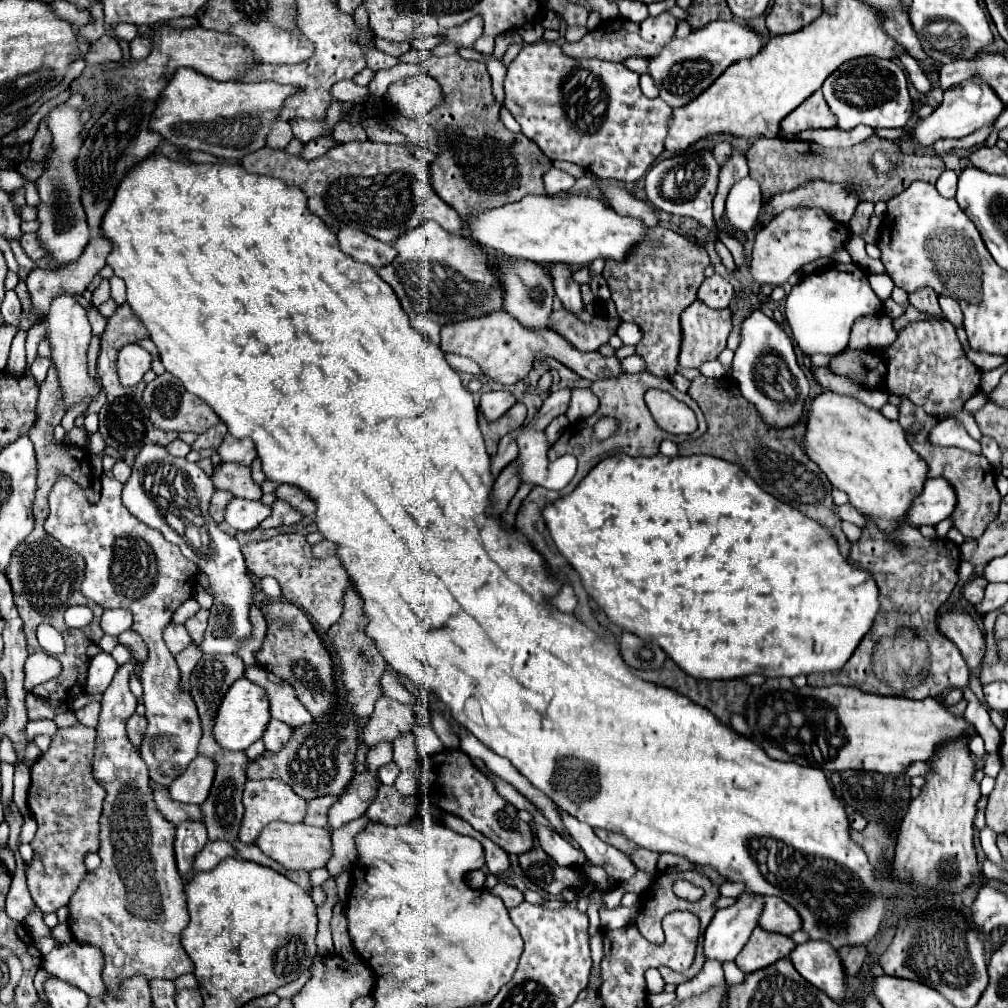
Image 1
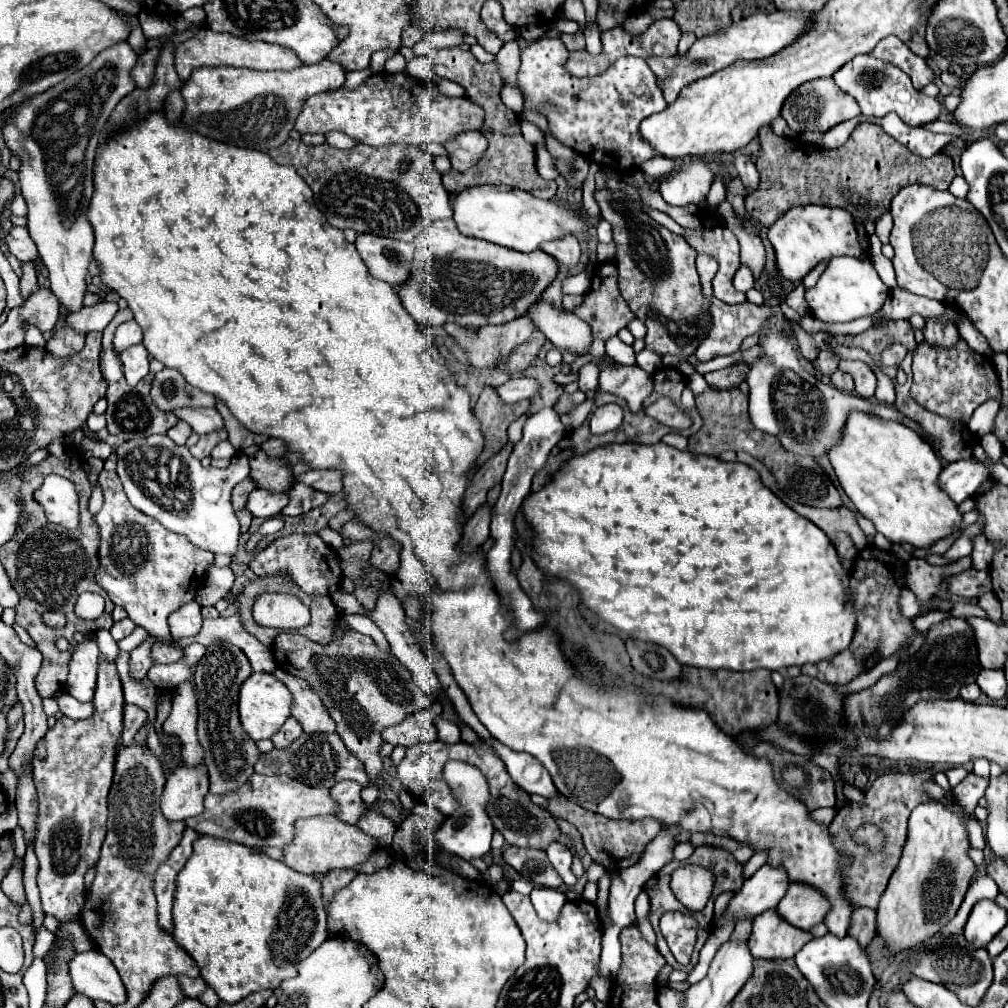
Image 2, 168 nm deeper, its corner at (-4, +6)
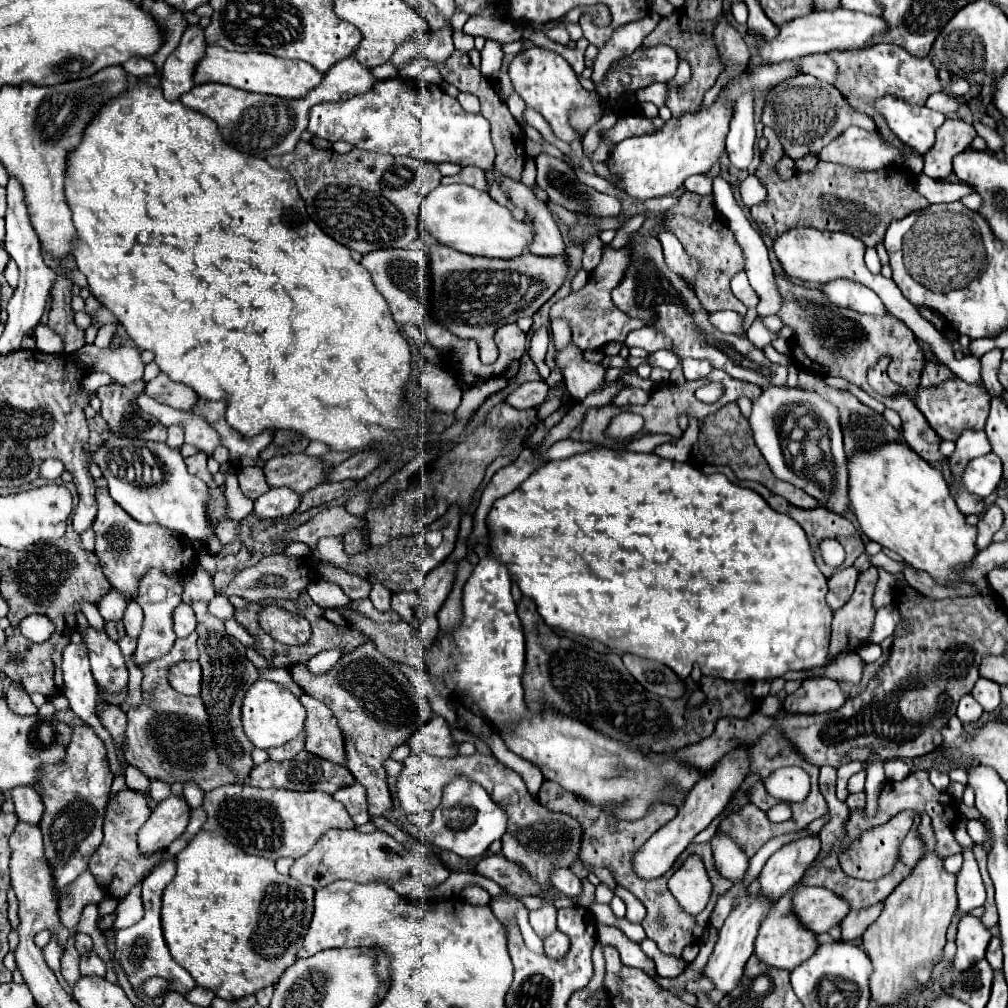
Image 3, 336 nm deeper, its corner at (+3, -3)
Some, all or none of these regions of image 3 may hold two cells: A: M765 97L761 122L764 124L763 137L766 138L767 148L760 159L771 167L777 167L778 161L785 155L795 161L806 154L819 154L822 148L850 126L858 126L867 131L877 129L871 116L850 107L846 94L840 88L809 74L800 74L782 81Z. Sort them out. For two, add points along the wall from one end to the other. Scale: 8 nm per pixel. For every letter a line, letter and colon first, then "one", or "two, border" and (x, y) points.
A: two, border (764, 127), (768, 126), (777, 135), (785, 154)

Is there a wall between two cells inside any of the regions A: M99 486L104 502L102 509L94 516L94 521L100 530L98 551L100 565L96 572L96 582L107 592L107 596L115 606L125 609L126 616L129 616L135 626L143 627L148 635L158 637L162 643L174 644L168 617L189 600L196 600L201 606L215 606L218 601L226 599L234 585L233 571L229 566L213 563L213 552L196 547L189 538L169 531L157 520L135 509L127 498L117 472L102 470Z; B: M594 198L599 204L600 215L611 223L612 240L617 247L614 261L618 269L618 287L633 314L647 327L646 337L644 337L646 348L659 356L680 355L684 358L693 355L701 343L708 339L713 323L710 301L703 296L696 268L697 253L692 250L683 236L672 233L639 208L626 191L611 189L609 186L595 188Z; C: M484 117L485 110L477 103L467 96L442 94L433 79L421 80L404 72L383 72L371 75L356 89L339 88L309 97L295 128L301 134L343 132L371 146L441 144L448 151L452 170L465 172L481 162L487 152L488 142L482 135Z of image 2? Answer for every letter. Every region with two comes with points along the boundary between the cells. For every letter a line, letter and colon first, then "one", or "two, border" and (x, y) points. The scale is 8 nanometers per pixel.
A: two, border (212, 563), (208, 565), (204, 573), (204, 577), (197, 588), (195, 599)
B: one
C: two, border (481, 132), (479, 130), (461, 132), (445, 145)

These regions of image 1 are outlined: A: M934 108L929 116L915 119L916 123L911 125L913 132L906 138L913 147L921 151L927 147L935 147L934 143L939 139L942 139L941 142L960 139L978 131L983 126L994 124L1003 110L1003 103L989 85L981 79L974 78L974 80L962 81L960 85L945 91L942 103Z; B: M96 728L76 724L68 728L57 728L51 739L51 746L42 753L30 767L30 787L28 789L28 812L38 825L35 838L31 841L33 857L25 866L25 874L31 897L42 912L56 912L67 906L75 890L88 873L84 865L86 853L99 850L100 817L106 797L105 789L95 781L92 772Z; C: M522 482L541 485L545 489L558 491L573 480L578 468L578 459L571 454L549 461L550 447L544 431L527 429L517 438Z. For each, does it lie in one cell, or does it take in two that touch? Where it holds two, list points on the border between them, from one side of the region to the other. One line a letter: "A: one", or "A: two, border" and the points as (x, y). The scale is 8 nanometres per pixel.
A: one
B: one
C: one

